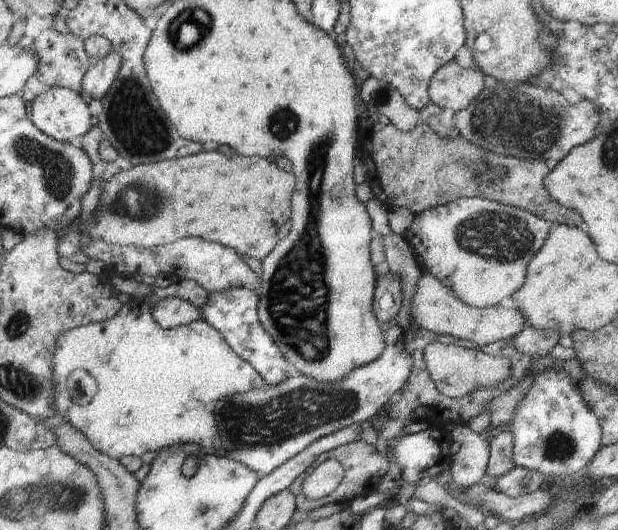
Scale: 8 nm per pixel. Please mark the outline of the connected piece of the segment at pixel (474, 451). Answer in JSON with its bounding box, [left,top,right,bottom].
[449,423,492,491]

